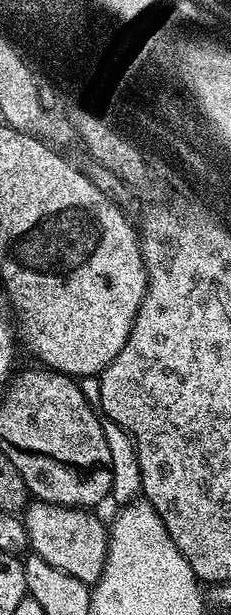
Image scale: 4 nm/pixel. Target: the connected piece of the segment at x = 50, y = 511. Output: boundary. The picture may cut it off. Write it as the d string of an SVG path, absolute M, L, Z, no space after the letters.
M34 501L24 512L24 522L28 529L29 550L39 555L48 565L84 581L88 585L97 583L104 573L108 553L107 524L101 523L90 509L61 507L55 503Z

